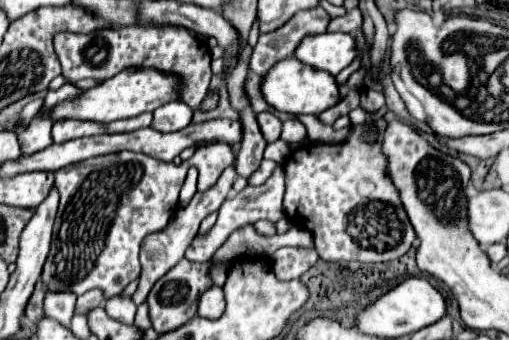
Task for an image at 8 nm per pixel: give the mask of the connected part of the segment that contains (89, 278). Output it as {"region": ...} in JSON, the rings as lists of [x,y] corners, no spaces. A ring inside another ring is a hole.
{"region":[[[212,142],[200,146],[190,160],[178,166],[146,154],[118,152],[56,170],[54,176],[60,192],[60,208],[54,222],[50,254],[42,270],[46,292],[74,292],[80,296],[92,288],[100,288],[106,298],[120,294],[140,276],[138,252],[142,240],[148,234],[166,228],[174,216],[188,168],[198,168],[198,192],[204,192],[214,186],[224,168],[232,164],[232,148],[228,144]],[[114,196],[118,196],[116,212]]]}

